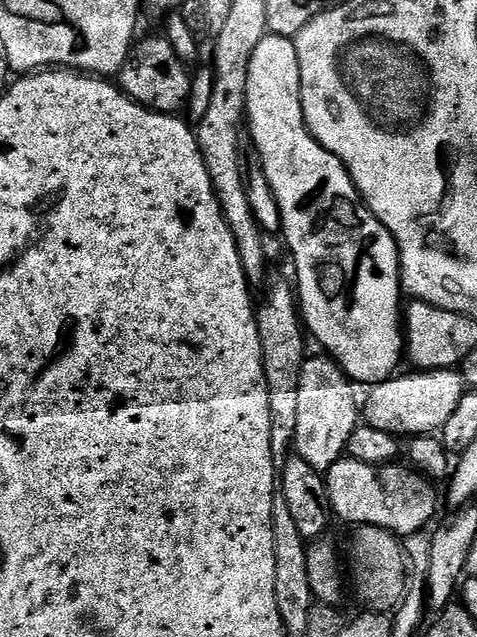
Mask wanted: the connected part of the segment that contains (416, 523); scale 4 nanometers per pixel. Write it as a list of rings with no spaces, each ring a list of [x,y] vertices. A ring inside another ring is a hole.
[[[341,459],[333,463],[333,467],[325,473],[332,514],[338,520],[340,517],[341,520],[348,521],[351,527],[360,525],[381,527],[403,539],[411,534],[422,534],[427,529],[426,525],[435,517],[435,489],[433,487],[435,485],[422,472],[411,467],[406,469],[405,466],[399,464],[370,465],[350,459]]]

